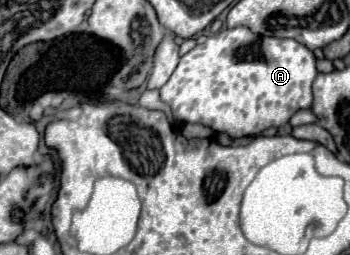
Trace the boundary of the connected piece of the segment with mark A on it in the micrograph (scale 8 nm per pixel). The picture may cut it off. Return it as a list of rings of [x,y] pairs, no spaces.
[[[222,28],[218,34],[206,38],[204,44],[198,44],[194,50],[190,50],[186,56],[180,58],[180,64],[178,68],[174,70],[174,74],[170,76],[170,80],[160,88],[160,98],[172,108],[172,114],[174,118],[182,120],[182,122],[192,122],[192,124],[204,124],[204,126],[210,126],[214,132],[224,132],[228,134],[230,138],[242,138],[242,136],[260,136],[266,128],[272,128],[272,126],[284,126],[290,122],[290,116],[302,108],[312,108],[312,82],[314,78],[318,76],[318,70],[316,70],[316,56],[312,50],[308,50],[304,44],[296,42],[296,40],[290,40],[290,38],[274,38],[274,36],[258,36],[254,32],[250,32],[250,28]]]

